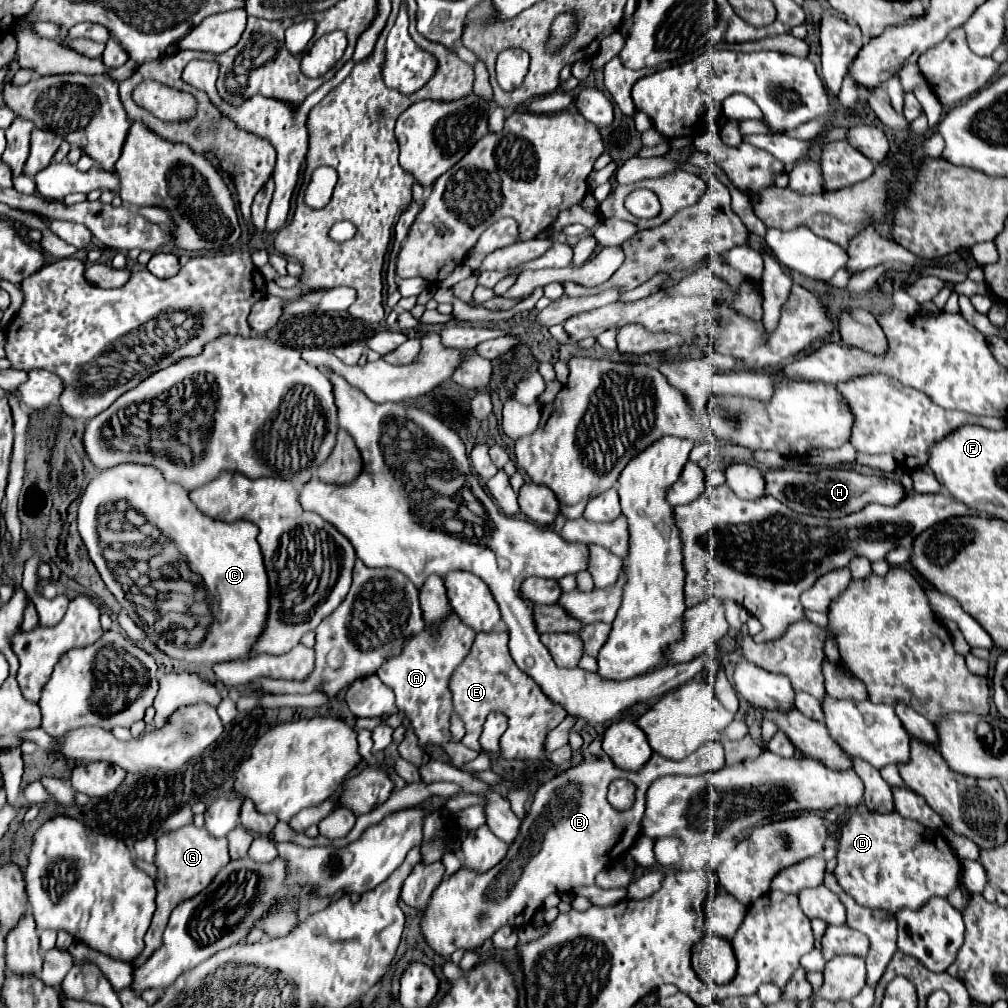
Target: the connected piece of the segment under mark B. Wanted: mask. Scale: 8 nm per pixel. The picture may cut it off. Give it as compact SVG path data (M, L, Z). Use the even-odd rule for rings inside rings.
M720 742L702 744L682 762L652 754L646 766L638 772L618 770L608 756L586 756L582 764L558 774L536 790L530 812L520 826L518 838L508 848L506 860L484 874L474 874L460 868L456 874L442 880L442 884L434 890L420 922L420 932L426 944L438 956L450 958L450 954L456 950L480 948L484 940L488 940L500 926L508 924L520 928L530 924L548 894L564 894L574 886L594 884L596 874L608 862L612 846L620 840L620 834L626 828L630 838L636 838L640 820L644 816L646 790L656 778L702 776L720 770L722 764L724 748ZM616 778L626 778L636 786L636 800L630 810L616 810L606 798L606 788ZM538 822L544 822L542 832L538 832Z

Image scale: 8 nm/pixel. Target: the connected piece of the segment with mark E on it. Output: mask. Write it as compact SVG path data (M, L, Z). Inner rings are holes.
M503 620L490 633L478 633L472 650L450 678L454 712L466 724L462 744L478 752L478 738L486 716L490 712L502 712L508 716L508 730L499 743L499 755L508 760L544 760L544 740L566 718L566 712L562 706L552 704L528 674L518 670L510 658L508 642L509 633Z

